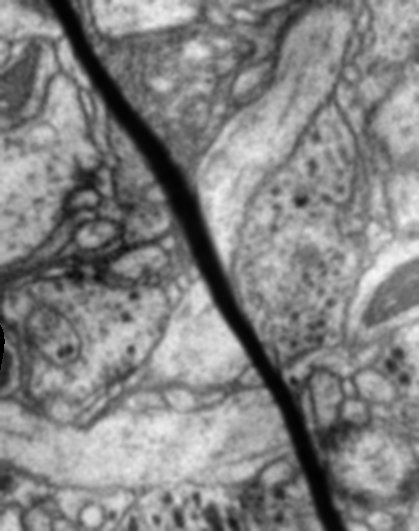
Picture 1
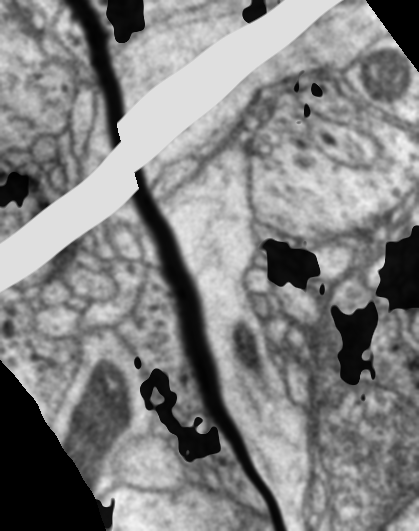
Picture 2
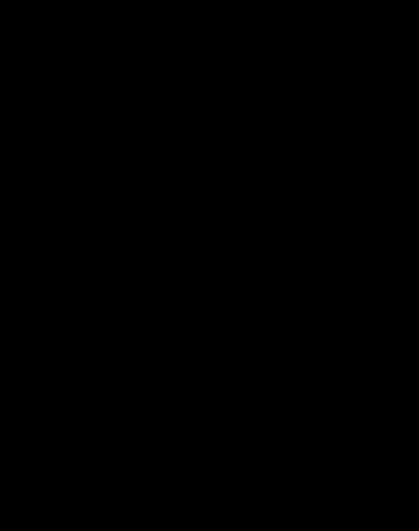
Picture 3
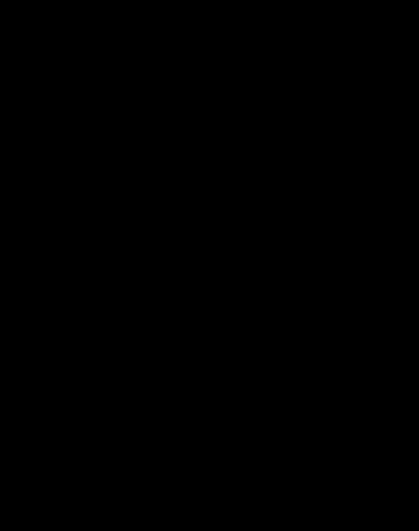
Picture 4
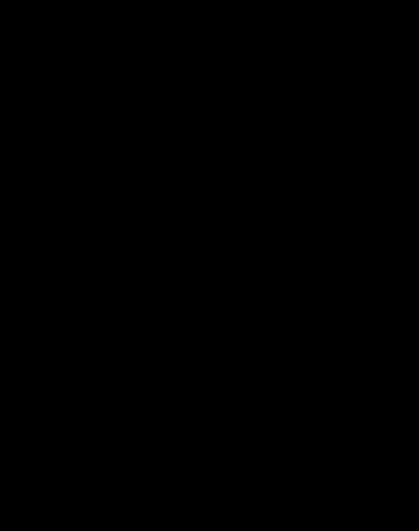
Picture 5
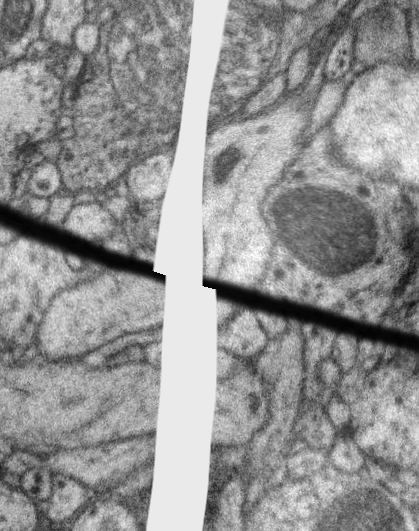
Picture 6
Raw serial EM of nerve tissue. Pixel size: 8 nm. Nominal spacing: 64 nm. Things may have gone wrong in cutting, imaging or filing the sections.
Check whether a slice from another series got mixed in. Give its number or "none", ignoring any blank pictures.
none

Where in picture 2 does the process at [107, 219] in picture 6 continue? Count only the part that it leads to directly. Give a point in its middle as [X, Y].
[326, 263]

